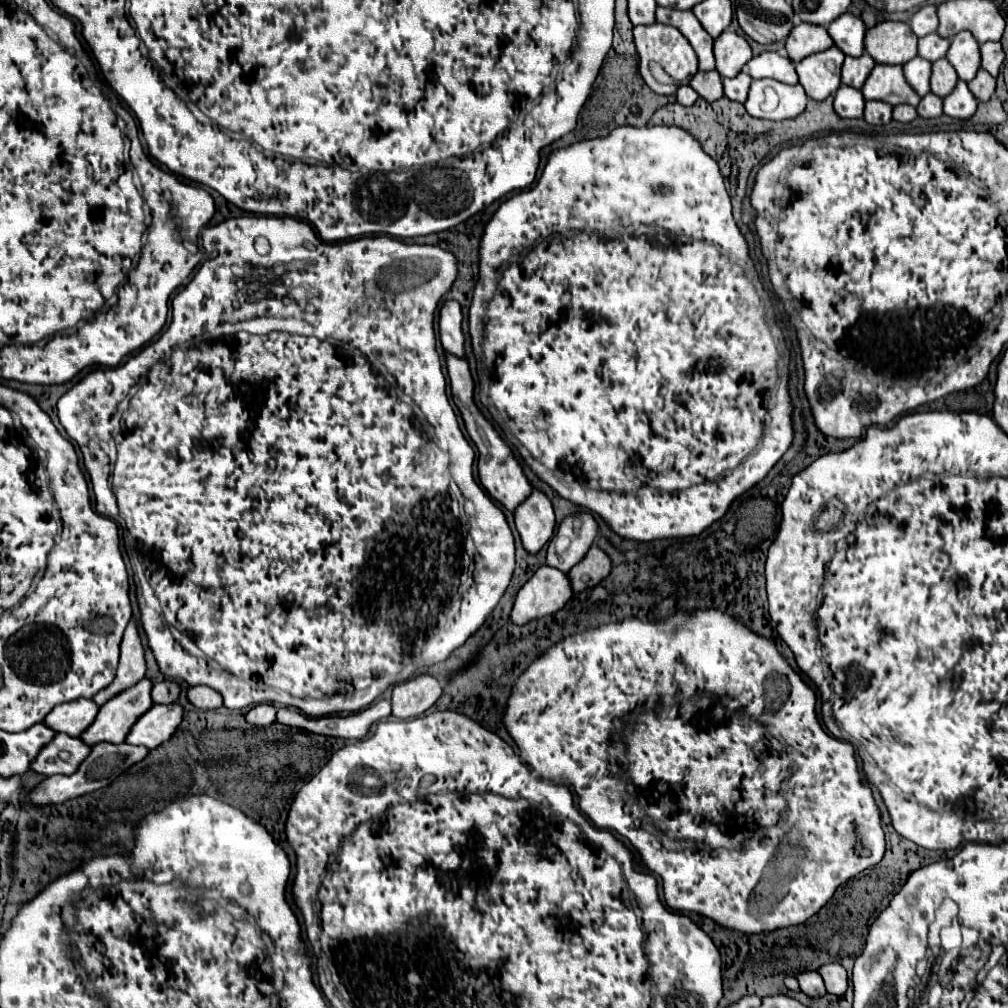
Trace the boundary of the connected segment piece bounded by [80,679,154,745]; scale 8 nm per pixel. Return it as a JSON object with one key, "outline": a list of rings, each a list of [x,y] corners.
{"outline":[[[142,679],[134,687],[122,691],[112,701],[104,703],[98,711],[96,721],[80,735],[84,743],[96,745],[100,741],[122,743],[130,731],[130,727],[144,715],[152,703],[152,687],[150,679]]]}

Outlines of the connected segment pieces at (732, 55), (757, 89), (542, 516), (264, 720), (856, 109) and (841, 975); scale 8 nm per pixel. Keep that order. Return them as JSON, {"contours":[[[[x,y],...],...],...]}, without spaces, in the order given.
{"contours":[[[[724,31],[714,41],[714,55],[716,55],[716,71],[722,77],[736,77],[744,65],[752,59],[752,47],[746,41],[746,37]]],[[[774,79],[754,81],[744,103],[746,111],[758,119],[792,119],[804,111],[808,95],[800,85],[784,85]]],[[[532,487],[532,493],[514,511],[516,529],[528,553],[538,553],[554,533],[554,509],[544,491]]],[[[256,705],[246,713],[246,721],[256,727],[272,725],[276,721],[276,707],[274,705]]],[[[840,85],[834,99],[834,109],[840,117],[862,117],[864,113],[864,97],[860,91],[848,85]]],[[[828,963],[828,965],[822,965],[822,967],[818,969],[818,973],[822,975],[828,993],[838,995],[838,997],[846,993],[846,987],[848,987],[848,981],[846,981],[846,969],[844,969],[840,963]]]]}

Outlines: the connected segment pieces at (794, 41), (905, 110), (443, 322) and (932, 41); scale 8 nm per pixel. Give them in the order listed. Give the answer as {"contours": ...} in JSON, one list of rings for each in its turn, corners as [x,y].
{"contours":[[[[800,23],[790,31],[790,37],[786,41],[786,49],[788,49],[788,57],[798,63],[800,59],[818,53],[818,51],[826,51],[830,49],[834,43],[828,35],[826,27],[820,25],[810,25],[810,23]]],[[[900,105],[900,107],[894,107],[894,119],[896,121],[912,121],[916,119],[916,107],[908,107],[908,105]]],[[[446,301],[440,309],[440,341],[446,351],[452,351],[452,355],[460,355],[460,359],[466,359],[464,351],[464,333],[462,333],[462,309],[456,301]]],[[[936,33],[926,35],[924,39],[918,41],[918,55],[928,61],[938,61],[938,59],[946,57],[948,43],[950,43],[950,39],[944,39],[942,35],[936,35]]]]}

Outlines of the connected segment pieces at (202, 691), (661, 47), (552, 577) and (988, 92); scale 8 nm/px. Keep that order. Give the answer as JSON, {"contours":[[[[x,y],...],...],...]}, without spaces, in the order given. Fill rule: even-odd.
{"contours":[[[[190,687],[188,689],[188,699],[190,703],[194,703],[200,709],[218,709],[222,707],[222,699],[218,691],[212,691],[210,687]]],[[[652,23],[652,25],[644,25],[644,27],[634,27],[634,43],[636,43],[638,55],[640,55],[640,73],[654,93],[660,93],[660,95],[676,93],[676,89],[680,85],[688,85],[692,75],[698,71],[696,53],[692,51],[692,45],[684,39],[684,35],[680,35],[680,31],[676,31],[676,27],[668,27],[664,23],[662,25]],[[654,65],[658,65],[672,81],[670,83],[658,81],[658,77],[652,73]]],[[[542,565],[518,591],[510,619],[522,625],[530,619],[560,611],[572,597],[572,585],[566,573],[550,565]]],[[[980,69],[978,75],[968,83],[970,91],[978,97],[978,101],[988,101],[994,95],[994,87],[996,87],[996,79],[992,75],[988,75],[988,71]]]]}

